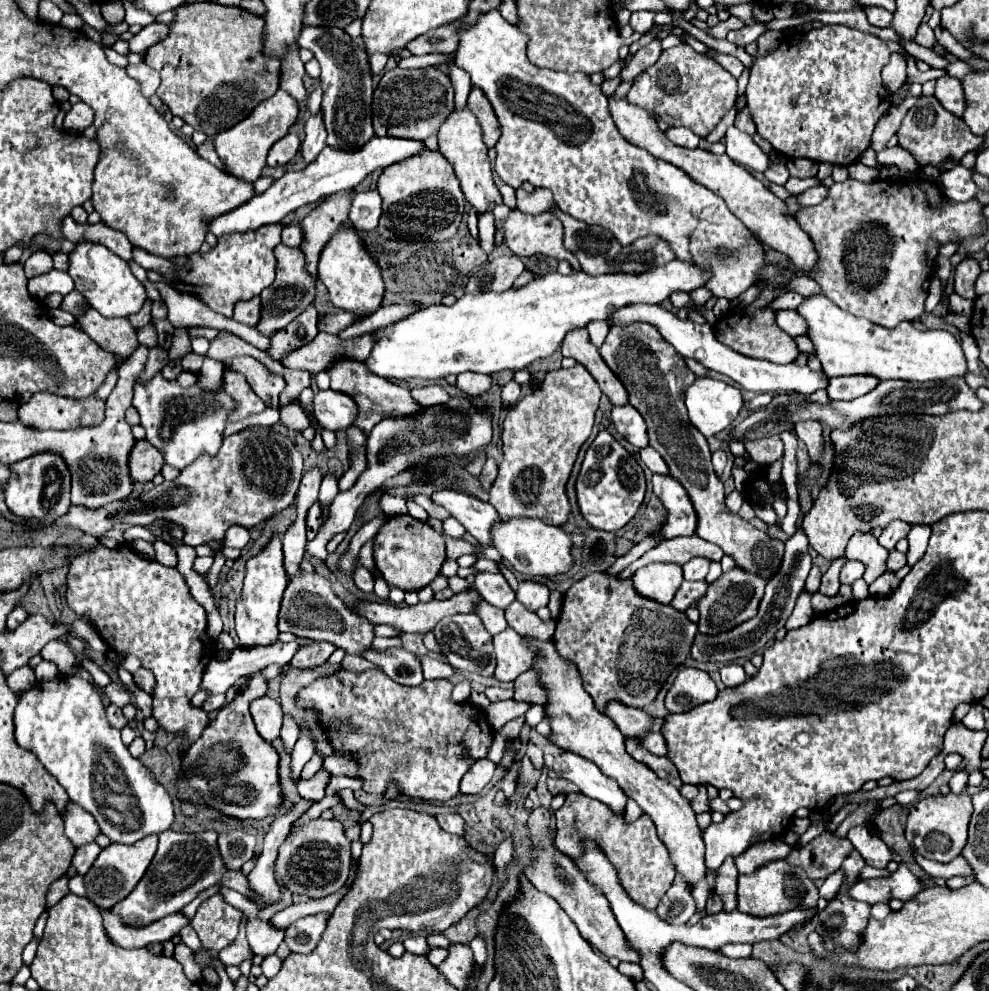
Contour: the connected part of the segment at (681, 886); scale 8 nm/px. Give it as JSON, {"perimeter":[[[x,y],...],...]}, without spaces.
{"perimeter":[[[676,874],[670,890],[660,900],[656,912],[660,912],[660,916],[664,916],[664,920],[672,920],[672,924],[678,924],[678,922],[684,924],[692,918],[692,914],[696,912],[696,904],[694,904],[690,886],[684,880],[684,876]]]}

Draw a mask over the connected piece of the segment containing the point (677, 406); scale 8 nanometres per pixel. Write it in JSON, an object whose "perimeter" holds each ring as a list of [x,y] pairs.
{"perimeter":[[[642,322],[612,326],[604,344],[600,346],[600,356],[628,390],[630,404],[646,420],[650,446],[664,456],[670,468],[670,476],[674,476],[674,480],[678,480],[686,488],[698,514],[696,534],[720,546],[724,554],[736,560],[738,568],[770,580],[780,570],[784,542],[770,538],[764,530],[754,528],[750,522],[742,520],[738,514],[726,508],[724,484],[712,468],[706,438],[700,436],[696,428],[692,428],[684,408],[684,388],[696,378],[694,372],[688,370],[688,366],[684,364],[684,358],[676,352],[676,348],[672,348],[672,344],[668,344],[660,336],[660,332],[656,332],[656,328]]]}

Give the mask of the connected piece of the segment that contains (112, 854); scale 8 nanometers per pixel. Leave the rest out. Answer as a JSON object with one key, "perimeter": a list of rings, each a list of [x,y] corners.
{"perimeter":[[[150,834],[150,836],[142,838],[140,842],[136,842],[132,846],[126,846],[126,844],[110,844],[108,848],[104,848],[100,852],[100,856],[96,858],[94,866],[84,876],[88,898],[98,908],[112,908],[114,904],[118,904],[120,900],[124,900],[136,888],[136,884],[142,880],[146,868],[150,866],[152,858],[156,854],[156,846],[158,846],[158,836],[156,834]]]}

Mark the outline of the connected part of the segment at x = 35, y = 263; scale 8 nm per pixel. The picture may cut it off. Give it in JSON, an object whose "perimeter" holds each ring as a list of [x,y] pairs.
{"perimeter":[[[34,252],[26,262],[24,262],[24,274],[26,278],[34,278],[34,276],[42,276],[46,272],[50,272],[52,266],[52,258],[46,252]]]}

